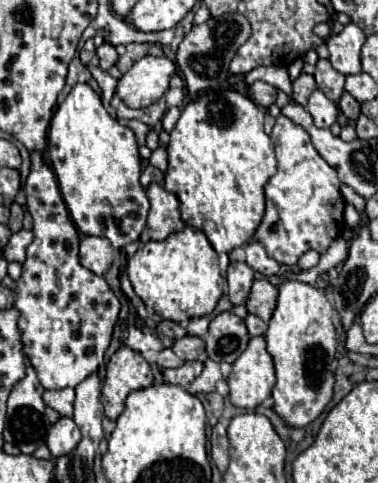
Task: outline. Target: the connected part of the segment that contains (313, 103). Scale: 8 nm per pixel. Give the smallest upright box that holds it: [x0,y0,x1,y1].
[306,89,338,129]

